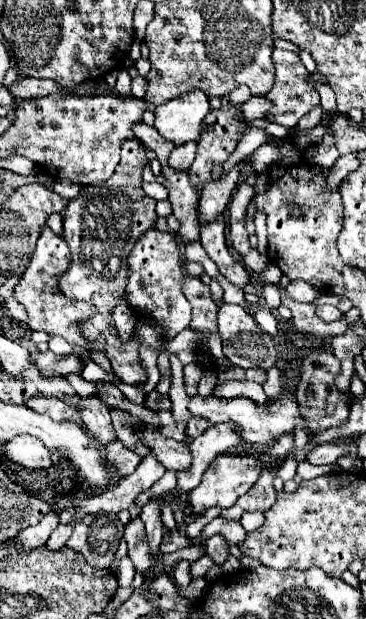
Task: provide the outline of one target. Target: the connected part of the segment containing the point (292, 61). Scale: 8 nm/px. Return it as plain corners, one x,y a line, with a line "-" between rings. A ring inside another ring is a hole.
273,49
273,63
275,63
275,85
269,93
265,93
265,97
273,103
273,107
267,111
265,119
283,127
295,127
299,123
299,119
319,103
319,95
315,91
313,85
305,83
305,75
307,69
301,65
301,59
291,53
291,51
283,51
283,49

